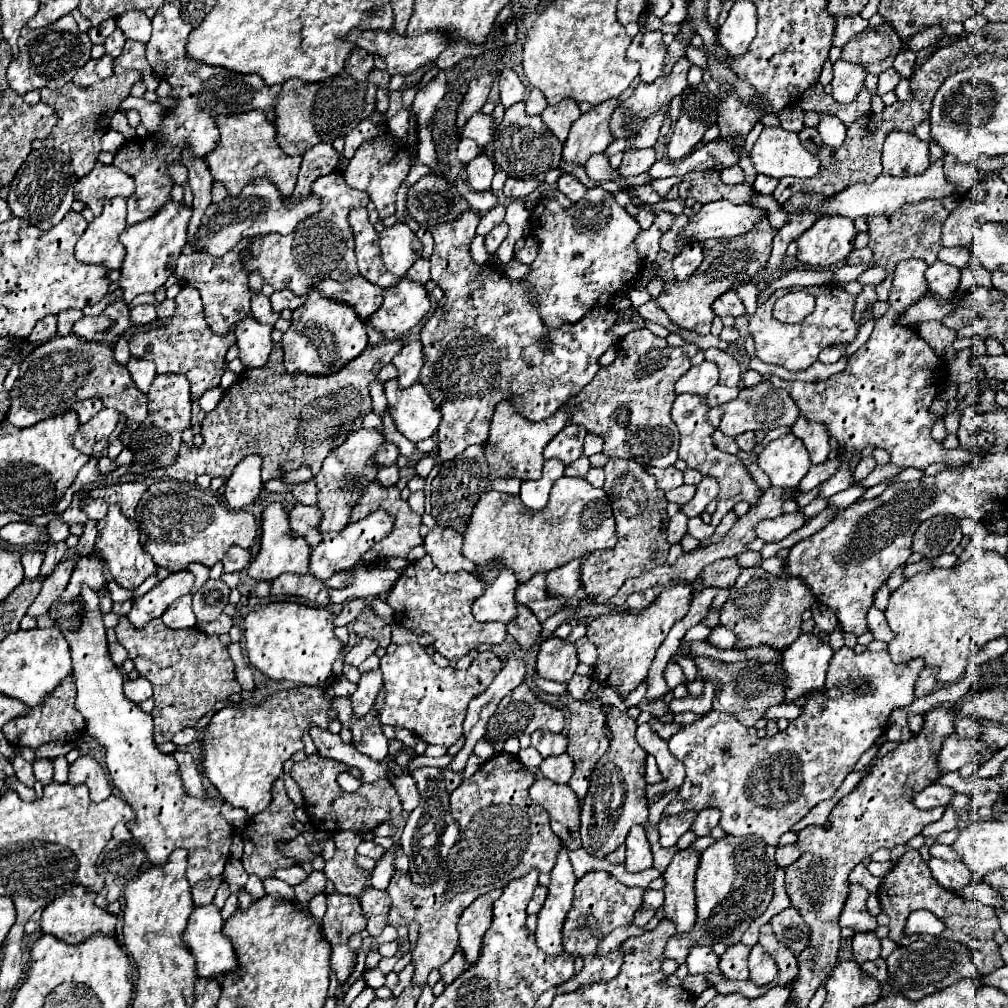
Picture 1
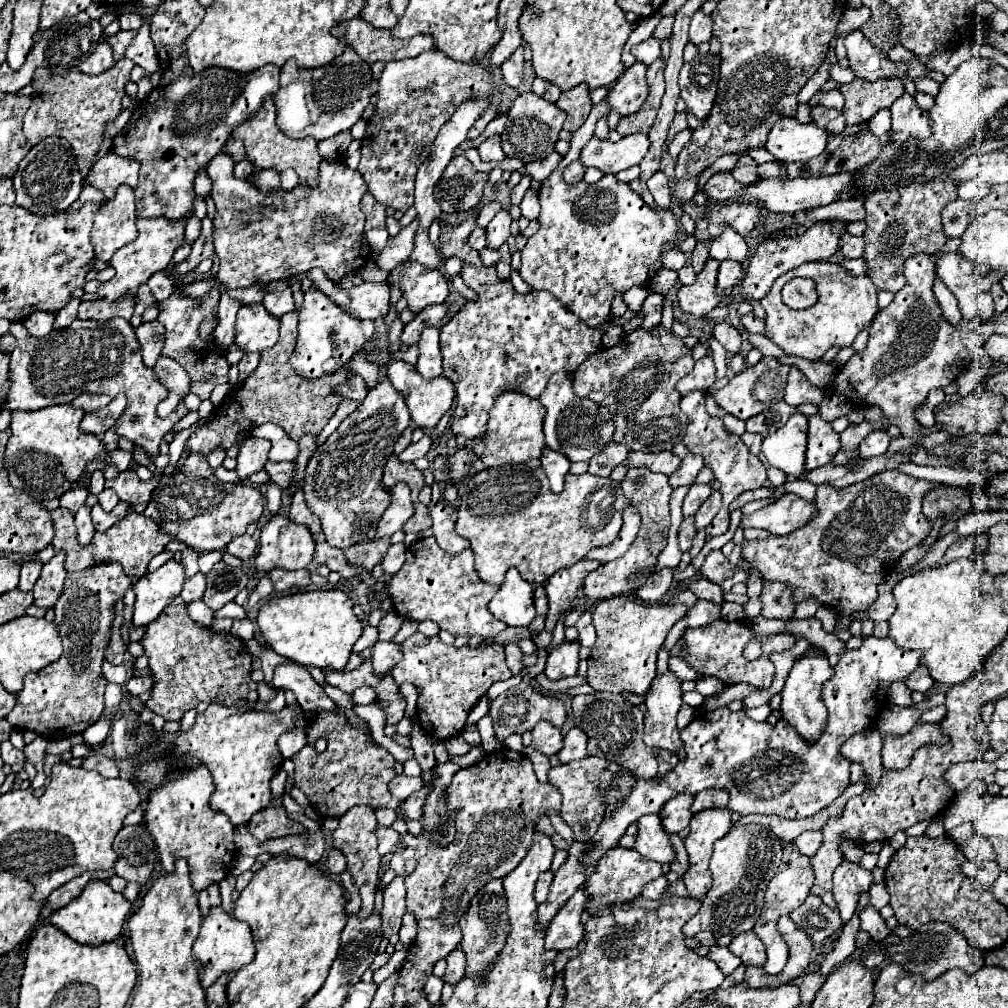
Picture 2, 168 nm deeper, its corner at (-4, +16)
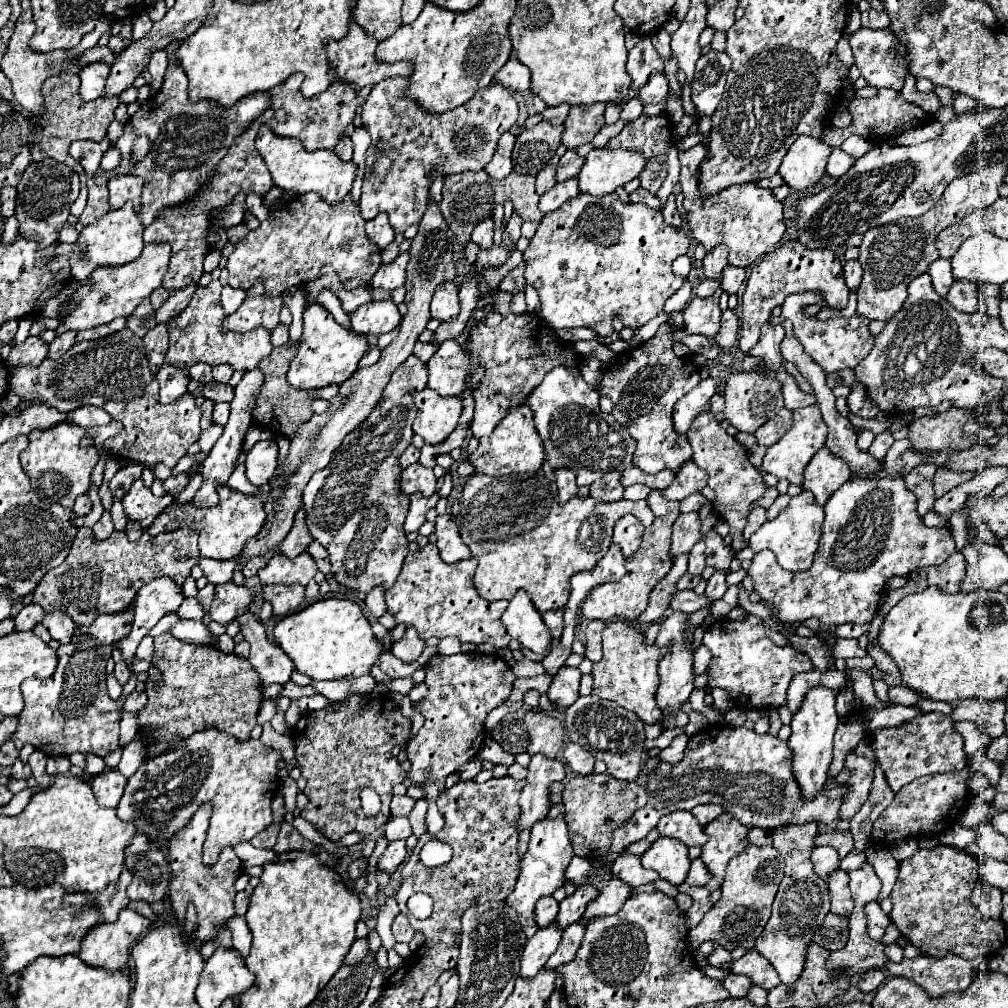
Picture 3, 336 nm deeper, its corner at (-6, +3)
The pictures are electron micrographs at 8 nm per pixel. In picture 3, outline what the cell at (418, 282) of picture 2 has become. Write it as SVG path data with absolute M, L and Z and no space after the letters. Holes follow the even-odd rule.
M445 281L437 287L433 301L431 301L431 317L439 321L451 321L459 315L459 287L455 281Z

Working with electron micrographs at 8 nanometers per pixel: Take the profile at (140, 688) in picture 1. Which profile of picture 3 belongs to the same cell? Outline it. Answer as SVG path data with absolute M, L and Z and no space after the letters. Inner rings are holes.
M133 691L133 693L129 693L129 695L123 699L121 707L123 707L123 711L133 711L133 713L137 713L141 707L145 707L145 703L147 703L147 695Z

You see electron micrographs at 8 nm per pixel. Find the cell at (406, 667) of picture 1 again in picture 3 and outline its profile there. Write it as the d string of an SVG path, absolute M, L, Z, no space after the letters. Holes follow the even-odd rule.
M479 651L435 655L429 659L425 673L429 691L425 699L413 705L425 717L425 725L407 745L407 757L411 761L407 777L413 785L425 789L425 797L431 801L426 814L427 832L436 835L444 827L444 819L436 806L441 787L451 773L457 773L461 765L477 757L485 739L485 717L509 699L515 675L499 655L485 655ZM429 773L433 779L427 779Z

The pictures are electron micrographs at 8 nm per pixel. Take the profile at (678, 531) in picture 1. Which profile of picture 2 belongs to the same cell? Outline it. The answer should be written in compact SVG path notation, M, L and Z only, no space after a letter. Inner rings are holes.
M693 516L685 518L685 520L681 522L681 526L679 526L679 534L677 534L681 552L687 552L687 550L691 548L691 542L693 542L693 538L695 538L695 532L697 532L697 528L695 528L695 522L693 522Z

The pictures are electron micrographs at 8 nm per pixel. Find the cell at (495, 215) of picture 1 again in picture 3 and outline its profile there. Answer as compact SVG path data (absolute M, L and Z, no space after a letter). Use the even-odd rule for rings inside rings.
M483 221L477 225L477 229L473 231L471 241L475 245L479 245L479 249L489 249L493 245L493 221Z

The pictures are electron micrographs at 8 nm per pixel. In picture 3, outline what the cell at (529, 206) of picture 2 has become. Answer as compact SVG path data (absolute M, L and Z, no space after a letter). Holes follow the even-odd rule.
M465 171L465 173L449 175L449 177L445 177L445 183L443 183L443 201L441 201L439 207L441 207L441 213L443 213L449 229L457 237L457 241L461 245L467 245L475 225L481 223L481 221L491 219L493 209L497 205L503 205L505 201L513 203L517 215L523 221L541 221L543 219L543 215L537 207L539 195L535 191L535 177L519 175L515 171L509 177L501 179L501 181L489 177L485 171Z

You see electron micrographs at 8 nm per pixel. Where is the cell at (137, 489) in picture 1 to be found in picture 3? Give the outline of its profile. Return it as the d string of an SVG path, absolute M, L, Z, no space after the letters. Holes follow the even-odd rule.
M137 479L131 491L123 497L123 507L131 521L137 521L147 529L171 501L173 501L173 495L155 497L151 489L147 489L141 479Z

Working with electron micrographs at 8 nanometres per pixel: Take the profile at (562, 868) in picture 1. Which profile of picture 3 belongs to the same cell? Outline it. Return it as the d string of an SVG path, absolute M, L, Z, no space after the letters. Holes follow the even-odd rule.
M573 923L569 925L565 931L563 931L563 937L561 937L561 943L557 947L557 951L549 957L549 961L545 963L545 969L555 969L559 965L565 965L569 963L579 945L581 945L581 939L583 939L583 933L585 933L585 925L583 923Z

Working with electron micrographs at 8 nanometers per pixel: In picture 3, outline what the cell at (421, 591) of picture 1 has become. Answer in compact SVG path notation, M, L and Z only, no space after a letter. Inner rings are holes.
M427 543L417 551L409 551L403 561L397 583L385 591L387 611L397 617L399 623L413 625L419 637L457 637L463 643L491 643L495 649L507 649L511 637L501 621L507 609L507 601L487 601L479 597L473 587L473 573L477 561L473 557L447 565L439 557L435 543Z

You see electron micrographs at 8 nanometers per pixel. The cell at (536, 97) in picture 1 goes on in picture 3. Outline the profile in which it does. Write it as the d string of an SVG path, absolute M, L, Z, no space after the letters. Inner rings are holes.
M561 103L561 105L557 105L557 107L547 107L545 113L543 113L543 119L549 121L551 125L555 125L555 127L557 127L557 125L563 125L569 109L571 109L571 107L569 107L567 103Z

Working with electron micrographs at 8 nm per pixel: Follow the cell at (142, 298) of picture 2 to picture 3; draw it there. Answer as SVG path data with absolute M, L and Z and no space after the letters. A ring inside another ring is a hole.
M145 299L129 317L127 317L127 327L137 333L139 337L143 337L149 329L153 329L157 325L155 321L155 309L151 307L149 299Z

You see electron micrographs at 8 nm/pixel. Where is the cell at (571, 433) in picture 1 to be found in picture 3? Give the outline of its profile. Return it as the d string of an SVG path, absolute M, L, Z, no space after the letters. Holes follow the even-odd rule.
M559 365L545 375L545 379L529 393L527 405L535 415L535 429L543 439L545 461L555 469L573 469L577 473L577 485L591 485L609 471L625 471L635 455L635 441L625 425L619 425L611 413L603 413L599 407L599 393L583 379L577 367Z

